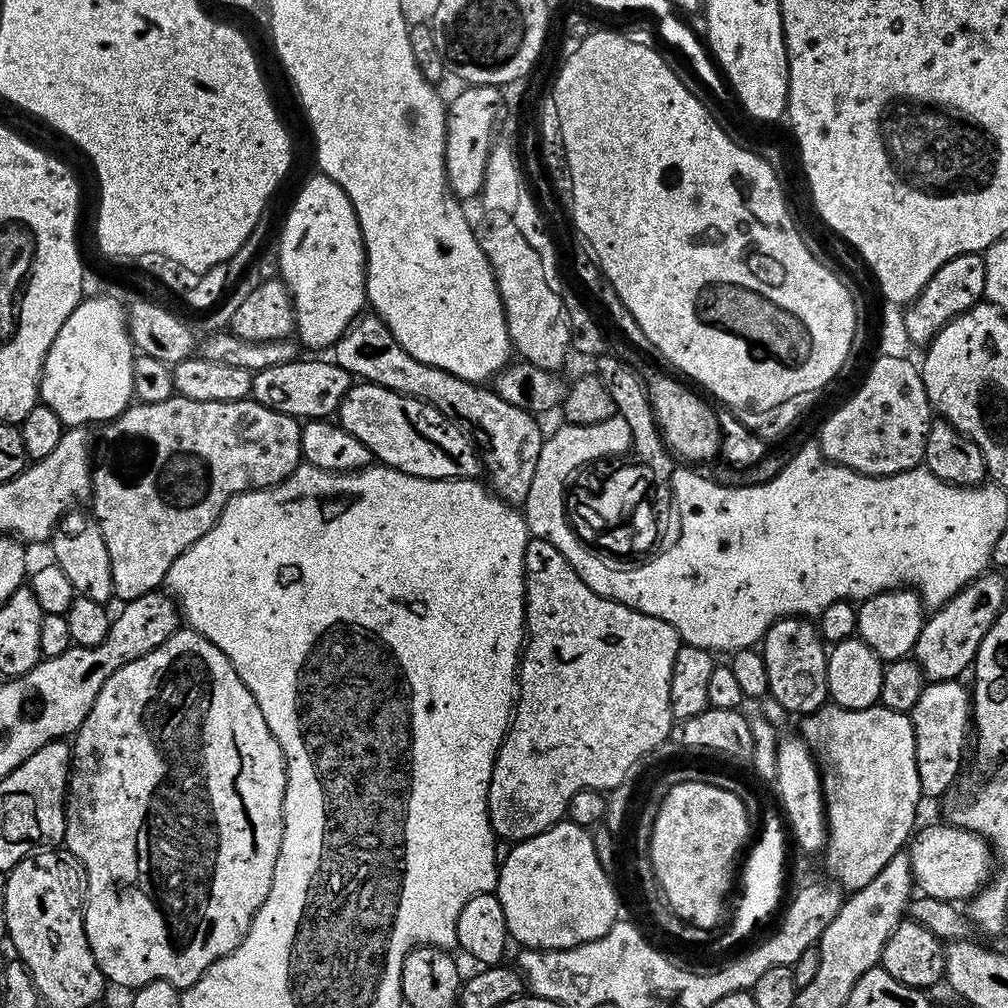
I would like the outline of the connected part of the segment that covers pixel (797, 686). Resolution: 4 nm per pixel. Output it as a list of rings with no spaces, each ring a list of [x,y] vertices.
[[[783,616],[781,620],[774,621],[770,630],[766,630],[762,651],[768,696],[776,699],[786,711],[793,712],[796,718],[803,718],[829,703],[828,652],[819,627],[811,619]]]

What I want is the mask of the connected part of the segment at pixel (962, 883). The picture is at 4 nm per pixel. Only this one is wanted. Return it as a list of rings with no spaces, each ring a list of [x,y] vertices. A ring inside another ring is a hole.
[[[928,824],[911,837],[912,878],[923,895],[949,902],[964,902],[988,883],[994,872],[994,856],[981,836],[948,824]]]

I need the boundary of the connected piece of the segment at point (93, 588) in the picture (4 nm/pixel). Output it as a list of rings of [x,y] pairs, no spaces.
[[[91,511],[65,512],[62,519],[56,523],[56,529],[52,531],[50,545],[52,544],[51,559],[70,578],[70,586],[73,593],[86,598],[94,598],[94,602],[102,605],[113,599],[112,571],[110,570],[110,554],[106,550],[106,538],[102,538],[100,523],[96,521]]]

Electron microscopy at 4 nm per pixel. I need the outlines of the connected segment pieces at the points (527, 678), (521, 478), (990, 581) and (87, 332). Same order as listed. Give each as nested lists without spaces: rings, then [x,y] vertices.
[[[529,539],[524,555],[524,618],[526,621],[526,643],[522,649],[518,669],[518,699],[514,705],[514,715],[508,725],[496,761],[492,767],[490,790],[488,791],[488,817],[492,830],[501,841],[519,842],[537,836],[565,819],[568,803],[579,791],[588,789],[611,790],[630,776],[631,768],[643,761],[646,753],[663,740],[669,739],[674,727],[670,710],[670,670],[674,670],[674,658],[682,643],[680,636],[662,618],[642,614],[622,602],[598,594],[578,578],[576,568],[566,562],[566,558],[549,540]]]
[[[353,326],[336,341],[334,345],[334,363],[342,366],[342,370],[352,373],[353,377],[361,381],[377,384],[383,388],[389,388],[400,392],[403,396],[413,396],[419,400],[425,400],[430,406],[434,406],[447,420],[453,420],[459,428],[469,433],[478,449],[478,455],[483,471],[492,472],[492,484],[490,488],[509,506],[523,505],[524,499],[530,494],[530,482],[534,482],[534,470],[538,466],[538,454],[542,454],[542,446],[546,439],[546,432],[540,429],[541,422],[535,415],[517,406],[504,402],[495,395],[491,387],[481,386],[471,380],[463,380],[438,366],[430,366],[426,362],[418,362],[411,352],[397,342],[389,328],[377,326],[377,328],[359,328]]]
[[[988,570],[975,576],[968,585],[958,590],[958,594],[954,594],[954,598],[925,619],[912,655],[919,662],[925,681],[936,683],[959,679],[961,673],[971,667],[986,630],[997,620],[1006,603],[1004,580],[999,575],[1003,576],[999,571]]]
[[[112,294],[89,295],[76,311],[66,318],[62,330],[58,330],[58,338],[50,346],[44,363],[44,373],[40,376],[39,399],[66,426],[89,426],[95,420],[107,422],[122,415],[133,403],[132,369],[134,345],[128,335],[126,308],[112,297]]]

